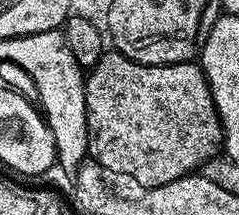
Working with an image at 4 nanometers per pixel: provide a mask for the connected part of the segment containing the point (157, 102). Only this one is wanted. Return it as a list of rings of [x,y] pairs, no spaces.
[[[107,50],[95,62],[93,68],[88,69],[85,76],[85,105],[87,106],[87,134],[89,135],[88,155],[99,163],[106,173],[118,172],[121,176],[130,176],[142,189],[158,188],[167,182],[175,182],[175,178],[196,173],[207,161],[214,159],[222,151],[223,133],[221,119],[217,113],[215,102],[211,98],[211,86],[203,74],[200,63],[186,62],[183,64],[140,64],[127,58],[116,50]]]

